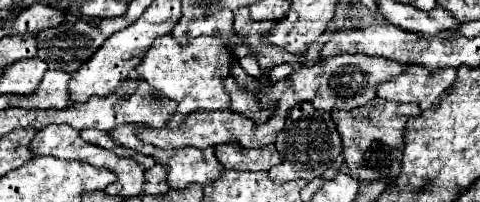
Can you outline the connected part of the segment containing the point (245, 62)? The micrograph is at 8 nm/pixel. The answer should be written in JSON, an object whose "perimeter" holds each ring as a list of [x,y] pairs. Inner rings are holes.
{"perimeter":[[[248,55],[239,59],[238,63],[252,77],[257,78],[262,74],[257,58],[253,55]]]}

